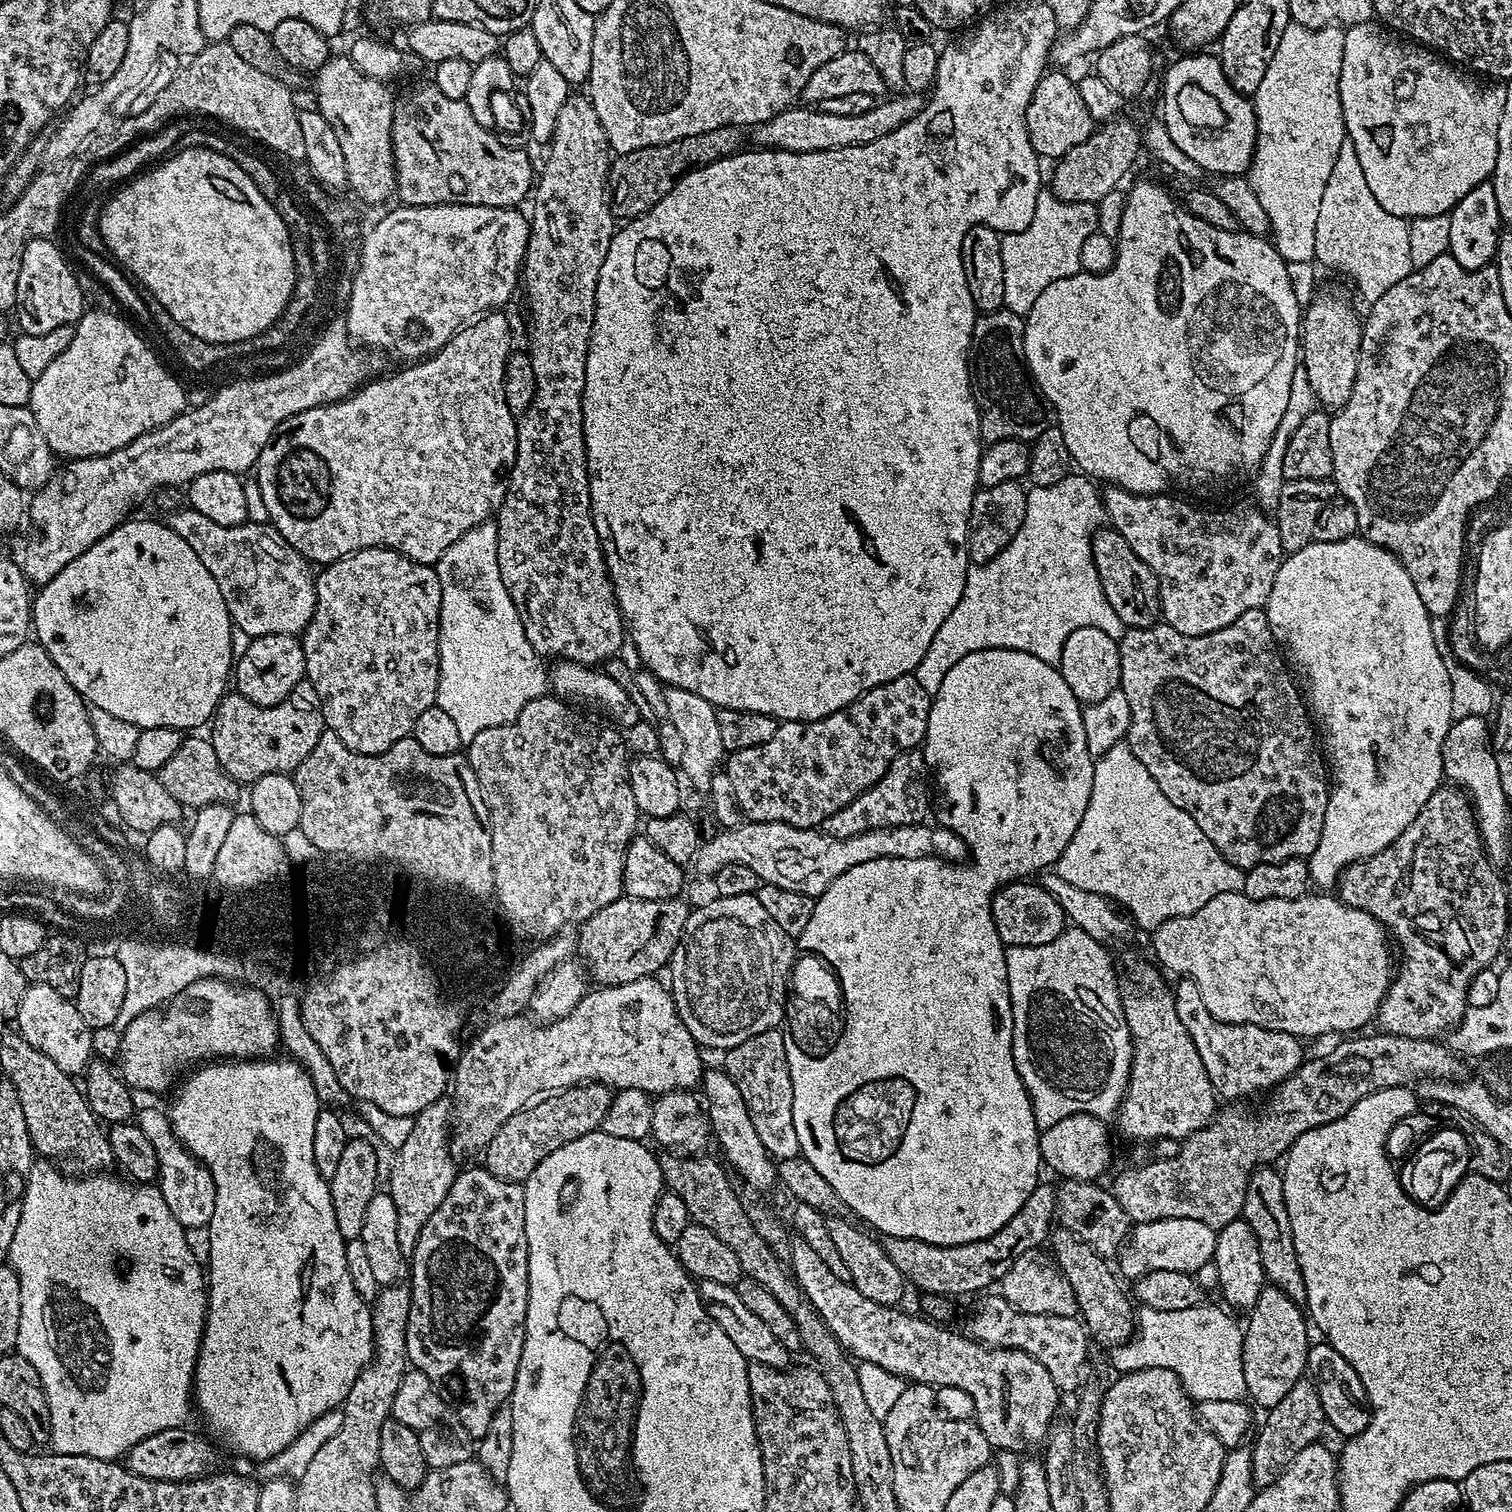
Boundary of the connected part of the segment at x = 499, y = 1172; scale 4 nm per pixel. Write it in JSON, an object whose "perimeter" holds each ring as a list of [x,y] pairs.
{"perimeter":[[[589,1082],[537,1099],[502,1122],[498,1134],[494,1134],[487,1148],[483,1149],[483,1167],[503,1180],[527,1180],[542,1158],[550,1158],[554,1150],[566,1146],[566,1142],[574,1142],[574,1138],[597,1131],[606,1118],[606,1110],[610,1110],[613,1095],[609,1085]]]}

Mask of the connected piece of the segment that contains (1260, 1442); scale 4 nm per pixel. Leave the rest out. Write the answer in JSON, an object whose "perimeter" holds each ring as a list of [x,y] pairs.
{"perimeter":[[[1308,1378],[1299,1380],[1294,1386],[1294,1390],[1290,1390],[1290,1394],[1286,1394],[1286,1398],[1282,1398],[1282,1402],[1278,1402],[1278,1406],[1267,1409],[1265,1416],[1268,1417],[1265,1418],[1260,1433],[1258,1433],[1259,1428],[1255,1433],[1255,1436],[1257,1435],[1256,1446],[1252,1446],[1250,1450],[1252,1473],[1257,1489],[1278,1482],[1278,1478],[1283,1472],[1296,1461],[1298,1454],[1302,1454],[1302,1450],[1306,1450],[1306,1446],[1317,1443],[1323,1437],[1320,1435],[1326,1432],[1322,1402],[1318,1398],[1316,1385]]]}

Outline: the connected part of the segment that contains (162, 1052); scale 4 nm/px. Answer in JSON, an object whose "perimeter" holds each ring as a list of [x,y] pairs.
{"perimeter":[[[215,976],[194,982],[186,986],[184,992],[179,992],[174,999],[169,1000],[163,1008],[138,1014],[138,1018],[129,1020],[123,1025],[124,1033],[120,1036],[118,1075],[137,1093],[164,1092],[168,1087],[171,1089],[185,1075],[189,1066],[216,1062],[221,1058],[271,1057],[275,1053],[272,1051],[281,1043],[276,1011],[273,1001],[261,989],[245,987]]]}

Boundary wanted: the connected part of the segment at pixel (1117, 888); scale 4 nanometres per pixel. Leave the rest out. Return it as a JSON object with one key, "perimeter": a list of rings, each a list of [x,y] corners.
{"perimeter":[[[1121,742],[1110,746],[1110,750],[1106,750],[1106,754],[1095,757],[1094,786],[1090,794],[1090,802],[1086,806],[1086,814],[1082,814],[1082,822],[1078,822],[1078,830],[1074,830],[1074,838],[1070,838],[1070,842],[1066,842],[1066,850],[1062,850],[1062,854],[1056,859],[1054,872],[1066,882],[1070,882],[1070,886],[1078,886],[1078,890],[1100,892],[1104,896],[1119,898],[1121,901],[1136,900],[1135,923],[1155,926],[1170,918],[1182,918],[1186,914],[1194,914],[1198,910],[1202,910],[1202,906],[1206,906],[1206,902],[1210,902],[1210,898],[1218,898],[1218,894],[1243,892],[1245,869],[1234,866],[1220,853],[1218,846],[1214,846],[1214,842],[1210,842],[1210,838],[1206,838],[1206,834],[1202,834],[1202,826],[1198,826],[1198,822],[1194,822],[1194,818],[1190,818],[1190,814],[1186,814],[1186,810],[1174,806],[1174,802],[1170,802],[1170,798],[1166,798],[1166,794],[1162,794],[1162,790],[1158,790],[1158,782],[1154,782],[1154,778],[1150,778],[1150,770],[1146,770],[1146,766],[1142,766],[1142,762],[1138,762],[1138,758],[1134,758],[1134,750],[1130,750],[1127,742]]]}

